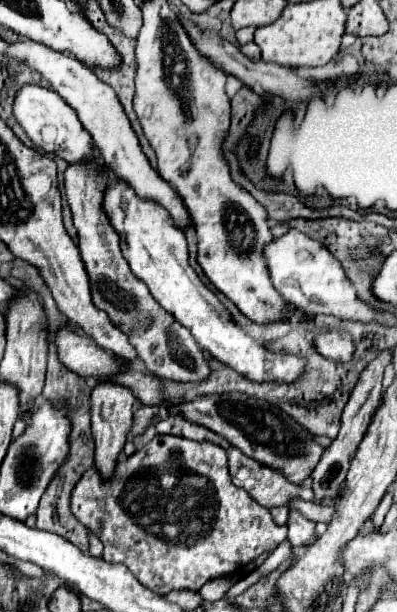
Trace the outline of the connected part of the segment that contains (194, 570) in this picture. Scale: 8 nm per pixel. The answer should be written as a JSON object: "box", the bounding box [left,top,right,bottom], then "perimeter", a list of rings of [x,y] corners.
{"box":[70,435,286,595],"perimeter":[[[156,435],[142,451],[120,461],[110,481],[104,481],[90,467],[74,487],[74,495],[70,495],[70,509],[104,543],[102,559],[126,565],[144,587],[158,595],[168,595],[174,589],[200,591],[206,581],[240,571],[286,539],[286,525],[278,527],[266,507],[254,503],[246,491],[230,481],[222,447],[174,435]]]}

